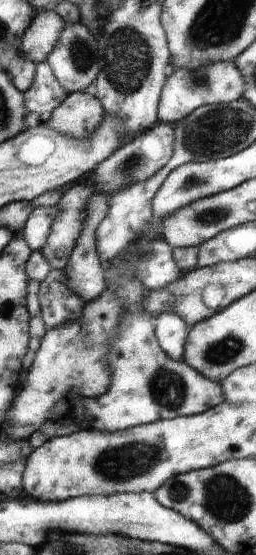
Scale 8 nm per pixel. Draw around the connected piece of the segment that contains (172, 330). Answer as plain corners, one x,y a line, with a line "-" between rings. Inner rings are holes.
163,312
153,319
154,331
163,352
173,360
183,360
185,343
190,329
175,312

